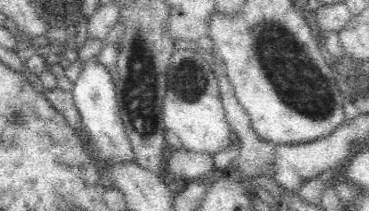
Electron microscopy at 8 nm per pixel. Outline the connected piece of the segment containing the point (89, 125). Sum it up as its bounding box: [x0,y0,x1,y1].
[70,57,134,164]

